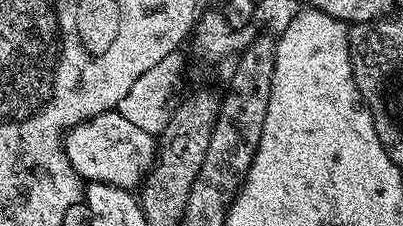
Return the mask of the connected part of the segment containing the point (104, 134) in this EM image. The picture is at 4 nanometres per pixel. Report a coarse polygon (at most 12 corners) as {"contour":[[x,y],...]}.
{"contour":[[99,113],[64,134],[88,183],[132,191],[156,161],[153,134]]}

